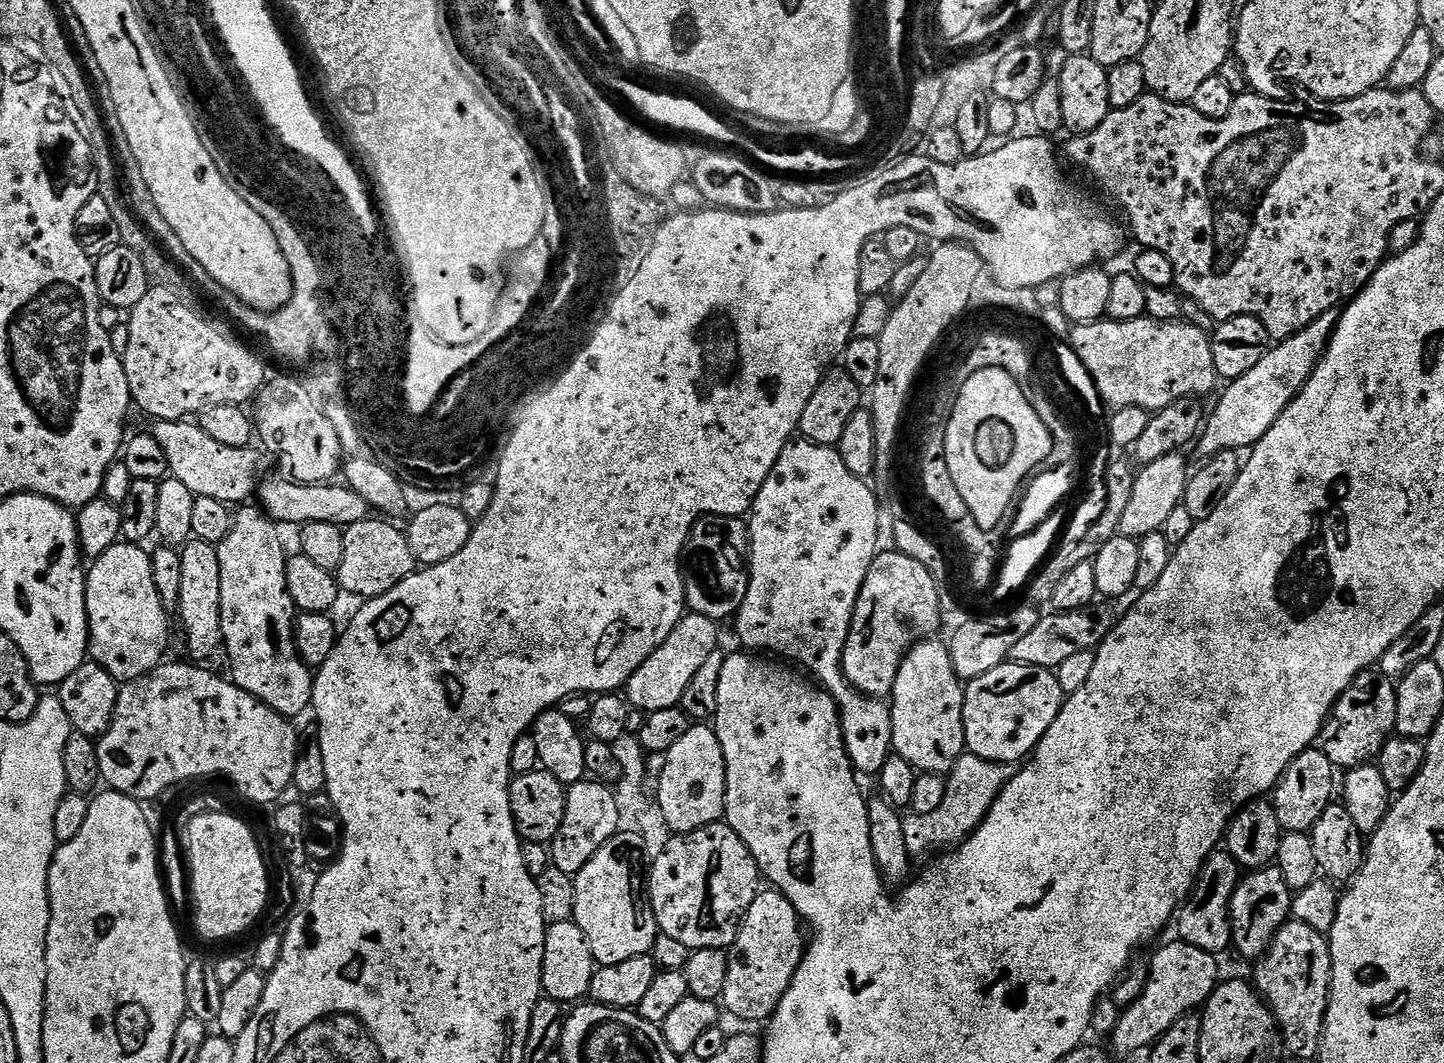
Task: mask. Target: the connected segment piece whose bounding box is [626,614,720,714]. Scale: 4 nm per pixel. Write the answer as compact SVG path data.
M685 614L678 626L674 626L670 638L666 638L666 642L662 642L662 646L658 646L658 650L654 650L654 654L650 654L650 658L646 658L646 662L642 662L628 679L626 699L629 705L645 714L677 707L682 694L686 694L686 686L694 682L694 674L698 674L706 658L718 650L719 644L716 643L720 640L720 632L716 628L719 627L715 620Z

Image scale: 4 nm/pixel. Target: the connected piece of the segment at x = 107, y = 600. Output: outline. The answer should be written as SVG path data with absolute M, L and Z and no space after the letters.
M117 542L110 546L105 553L91 561L90 567L86 572L84 585L86 586L86 614L88 615L88 651L91 659L105 668L118 682L127 682L137 680L148 675L155 668L165 663L166 656L164 651L168 648L168 616L169 609L164 607L162 598L158 594L158 586L154 586L154 570L152 569L152 557L145 549L138 544L129 544L127 542Z

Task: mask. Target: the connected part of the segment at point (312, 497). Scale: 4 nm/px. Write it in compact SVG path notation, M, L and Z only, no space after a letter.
M291 479L288 480L268 480L265 484L263 481L258 488L258 500L260 498L259 503L262 505L263 511L281 525L284 523L303 526L310 522L330 522L347 526L359 520L369 519L370 509L367 502L358 494L354 494L354 490L350 487L341 486L339 488L339 483L336 482L318 485L301 484L293 482Z

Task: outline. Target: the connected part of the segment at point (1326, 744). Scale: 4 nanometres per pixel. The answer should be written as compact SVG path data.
M1379 670L1358 674L1354 682L1338 698L1320 731L1318 747L1330 758L1333 768L1347 770L1371 764L1379 757L1386 742L1393 739L1398 718L1396 684Z

